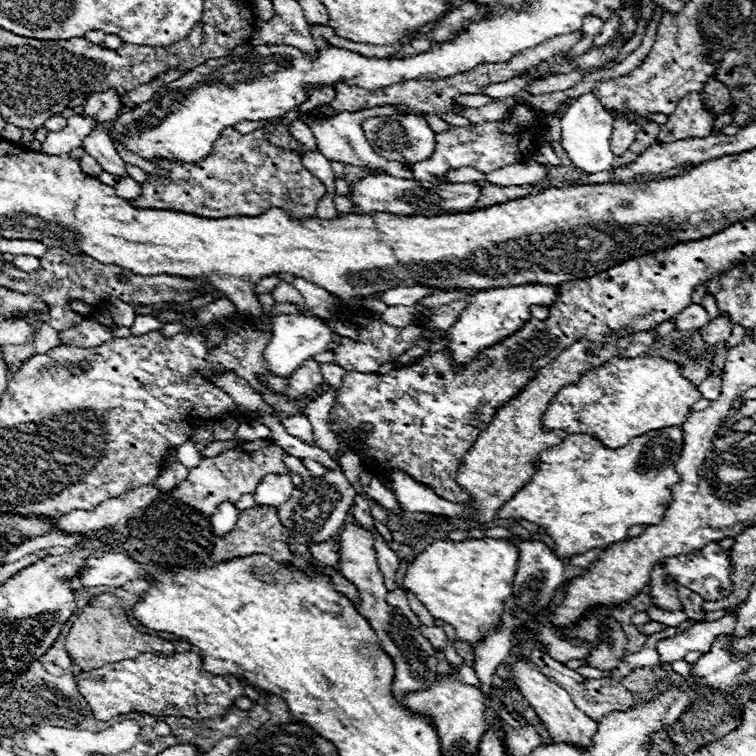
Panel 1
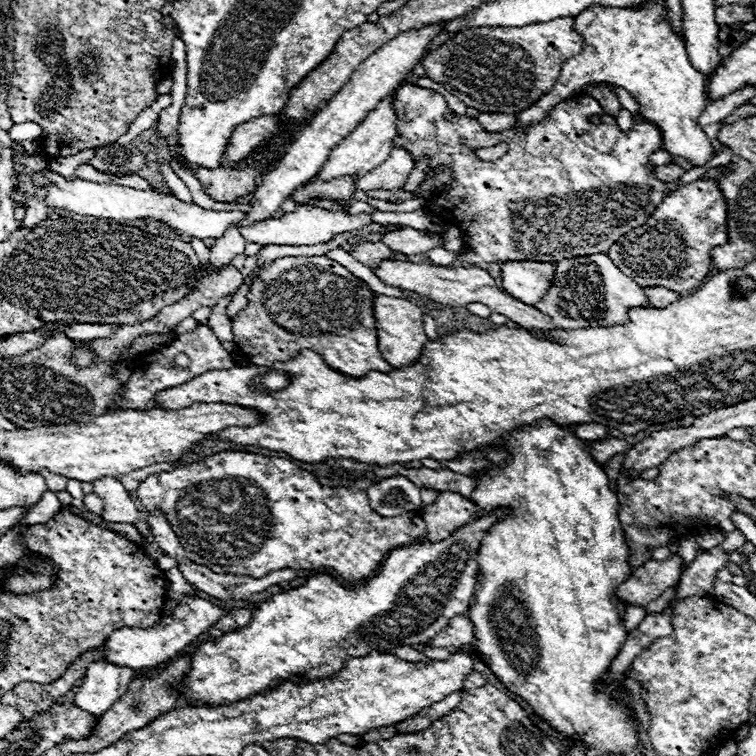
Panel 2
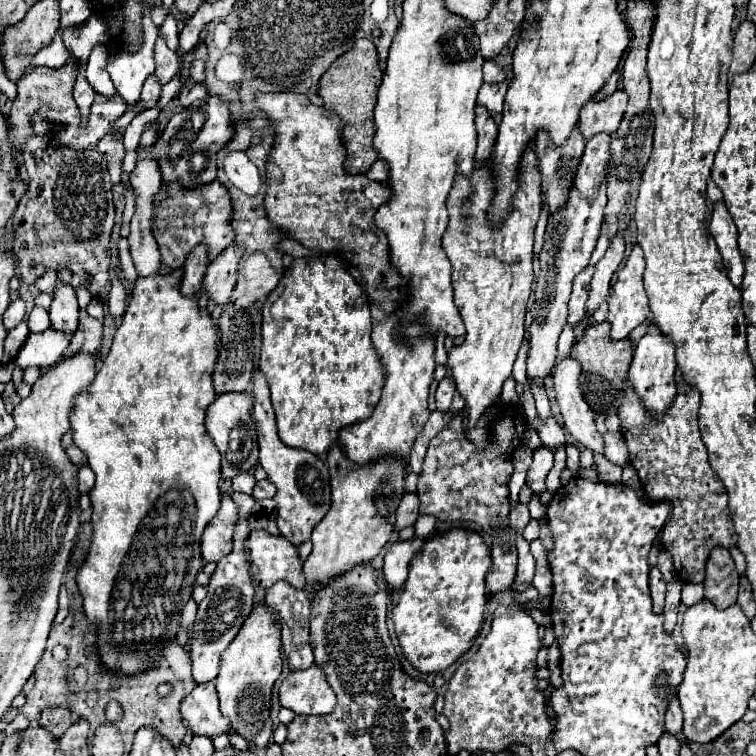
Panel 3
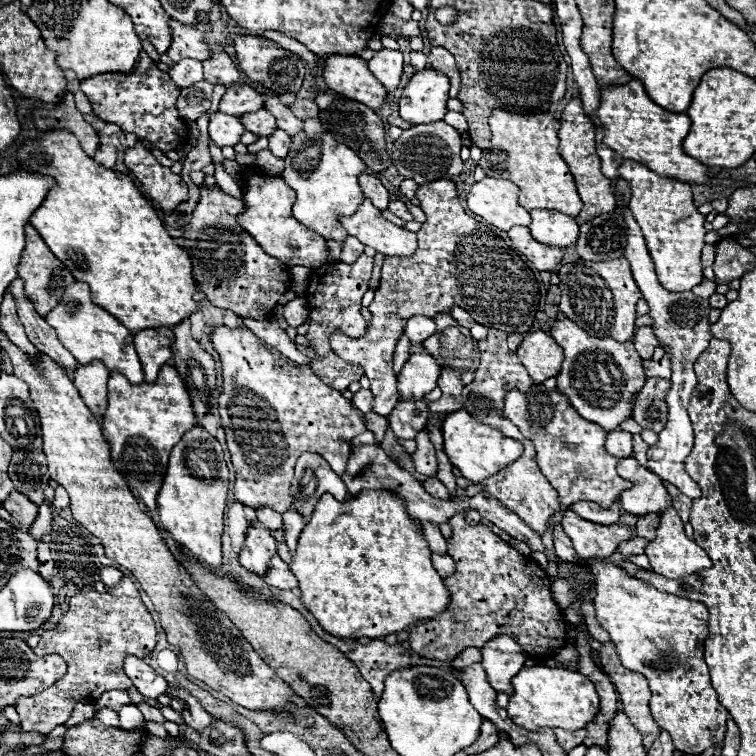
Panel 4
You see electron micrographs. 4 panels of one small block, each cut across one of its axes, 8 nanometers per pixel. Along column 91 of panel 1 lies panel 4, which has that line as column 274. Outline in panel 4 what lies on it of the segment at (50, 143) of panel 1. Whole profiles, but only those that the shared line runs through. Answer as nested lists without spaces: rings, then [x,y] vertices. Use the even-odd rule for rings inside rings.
[[[260,108],[258,112],[252,112],[252,114],[244,114],[242,124],[246,126],[248,132],[256,136],[272,136],[278,130],[276,118],[266,108]]]

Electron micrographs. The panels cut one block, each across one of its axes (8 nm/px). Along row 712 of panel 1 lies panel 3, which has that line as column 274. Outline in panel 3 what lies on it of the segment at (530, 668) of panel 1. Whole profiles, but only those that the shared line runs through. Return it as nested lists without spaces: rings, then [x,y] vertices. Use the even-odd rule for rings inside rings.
[[[254,530],[248,536],[250,574],[262,586],[270,588],[284,580],[290,586],[302,590],[304,574],[298,548],[282,536],[270,536],[264,530]]]

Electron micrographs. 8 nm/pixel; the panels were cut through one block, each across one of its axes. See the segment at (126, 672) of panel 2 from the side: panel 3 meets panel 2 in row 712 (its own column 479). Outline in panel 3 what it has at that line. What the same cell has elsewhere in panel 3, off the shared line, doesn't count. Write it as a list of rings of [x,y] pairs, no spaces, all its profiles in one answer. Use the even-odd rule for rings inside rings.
[[[504,80],[500,84],[482,84],[482,88],[478,92],[478,104],[488,108],[488,112],[492,114],[492,118],[498,124],[502,120],[502,106],[504,106],[504,96],[506,96],[508,86],[510,86],[508,80]]]

